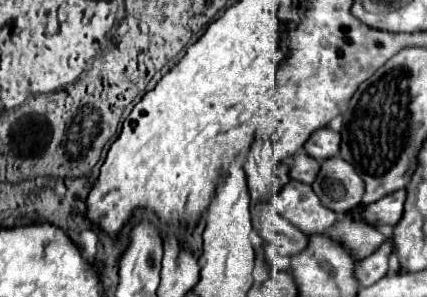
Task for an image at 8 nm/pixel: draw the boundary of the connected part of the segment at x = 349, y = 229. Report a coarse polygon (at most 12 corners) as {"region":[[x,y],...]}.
{"region":[[349,217],[333,225],[353,259],[369,257],[385,241],[373,225]]}

